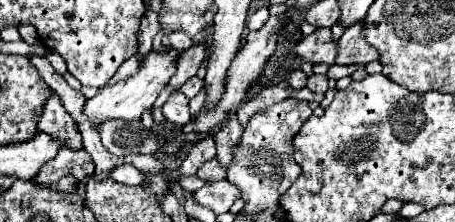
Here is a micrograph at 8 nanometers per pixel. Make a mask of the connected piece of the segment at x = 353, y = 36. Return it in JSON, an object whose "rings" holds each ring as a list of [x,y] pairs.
{"rings":[[[361,22],[345,30],[337,44],[337,64],[367,64],[377,60],[377,50],[361,38]]]}

